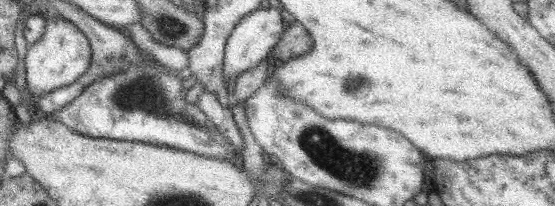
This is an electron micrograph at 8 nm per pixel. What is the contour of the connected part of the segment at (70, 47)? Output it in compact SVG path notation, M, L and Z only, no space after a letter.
M60 16L46 18L42 35L34 44L27 46L23 59L25 91L32 100L33 108L36 110L36 101L40 96L74 83L89 68L90 60L91 47L82 31Z

